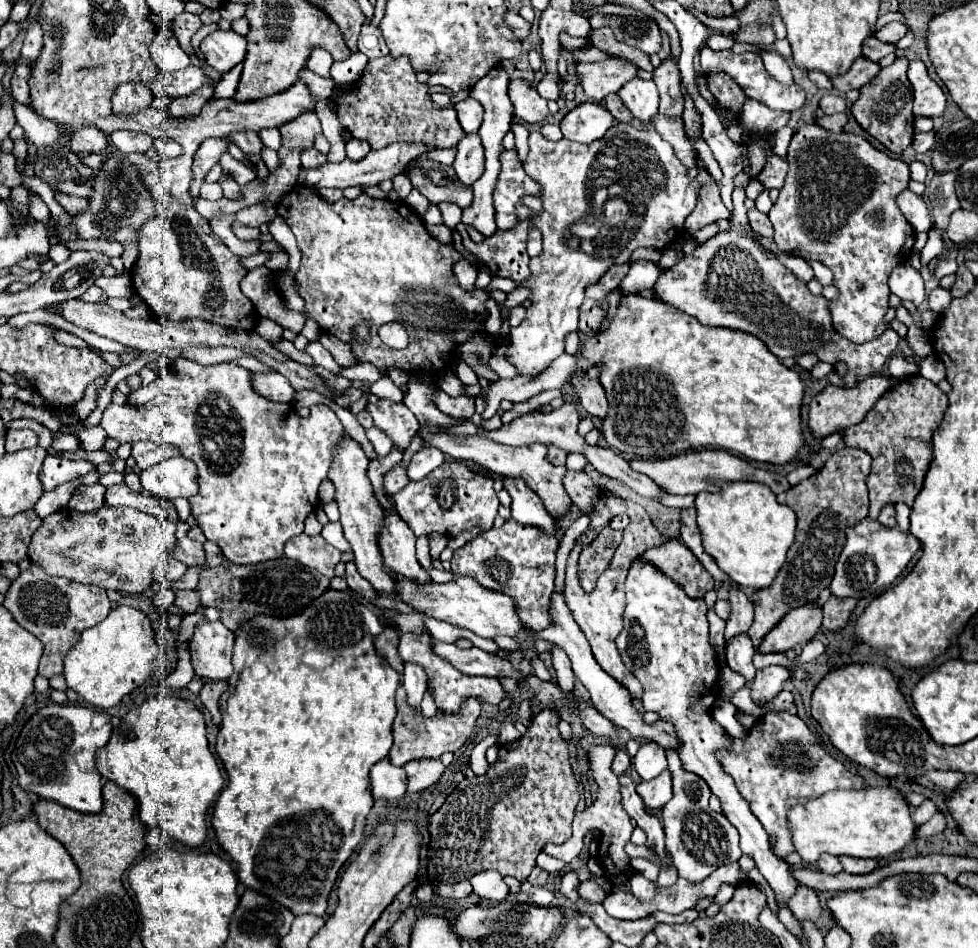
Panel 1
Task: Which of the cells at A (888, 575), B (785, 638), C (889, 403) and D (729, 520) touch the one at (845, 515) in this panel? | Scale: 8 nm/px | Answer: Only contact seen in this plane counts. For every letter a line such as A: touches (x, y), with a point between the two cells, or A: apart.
A: touches (842, 548)
B: touches (782, 618)
C: touches (867, 476)
D: touches (790, 545)

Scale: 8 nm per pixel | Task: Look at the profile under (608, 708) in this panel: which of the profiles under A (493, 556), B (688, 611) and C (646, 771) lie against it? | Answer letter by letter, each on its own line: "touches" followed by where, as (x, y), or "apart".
A: touches (549, 615)
B: touches (673, 729)
C: touches (655, 742)

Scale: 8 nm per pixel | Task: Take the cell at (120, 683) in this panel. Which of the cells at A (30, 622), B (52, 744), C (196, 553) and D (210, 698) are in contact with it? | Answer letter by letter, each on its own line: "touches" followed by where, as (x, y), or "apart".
A: touches (79, 638)
B: touches (98, 708)
C: apart
D: apart

